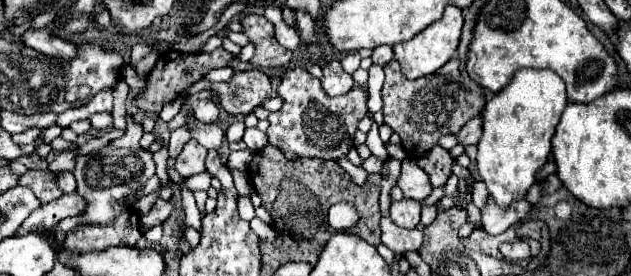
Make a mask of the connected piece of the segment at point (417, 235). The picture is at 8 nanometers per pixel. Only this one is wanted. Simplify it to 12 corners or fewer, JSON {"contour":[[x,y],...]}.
{"contour":[[382,218],[382,242],[404,254],[422,246],[420,228],[406,230]]}

